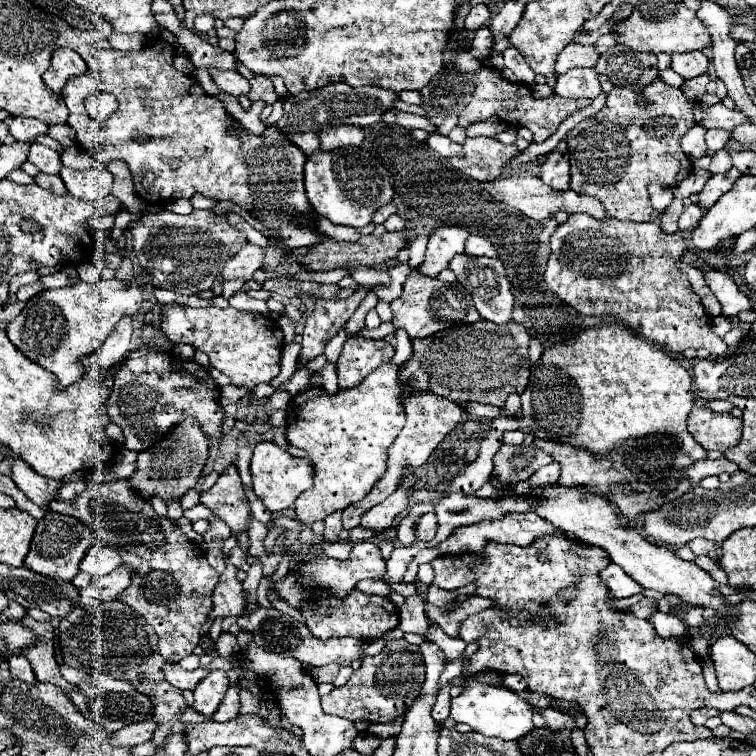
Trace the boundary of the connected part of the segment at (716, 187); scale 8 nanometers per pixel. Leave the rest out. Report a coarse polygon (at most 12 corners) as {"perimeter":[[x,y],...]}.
{"perimeter":[[735,167],[717,173],[697,195],[703,211],[733,187],[741,173]]}

